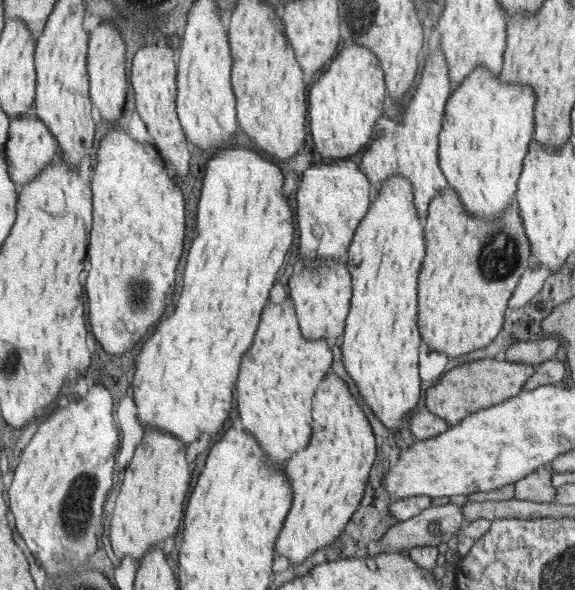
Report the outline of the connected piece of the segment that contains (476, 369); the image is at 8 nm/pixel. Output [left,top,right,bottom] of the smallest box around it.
[426,357,535,426]

